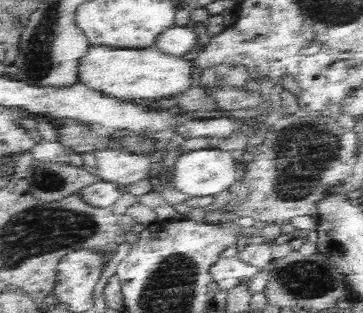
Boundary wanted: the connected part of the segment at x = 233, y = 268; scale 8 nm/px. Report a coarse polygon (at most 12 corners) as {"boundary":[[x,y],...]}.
{"boundary":[[239,256],[221,257],[212,268],[217,291],[249,286],[259,268]]}

